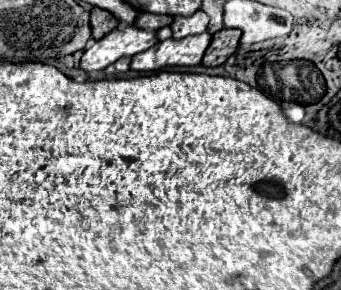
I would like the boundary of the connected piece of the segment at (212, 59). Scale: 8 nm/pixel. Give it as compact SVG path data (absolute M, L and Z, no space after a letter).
M221 29L219 33L215 33L201 63L205 67L217 67L217 65L225 63L237 51L239 37L241 37L239 29Z

